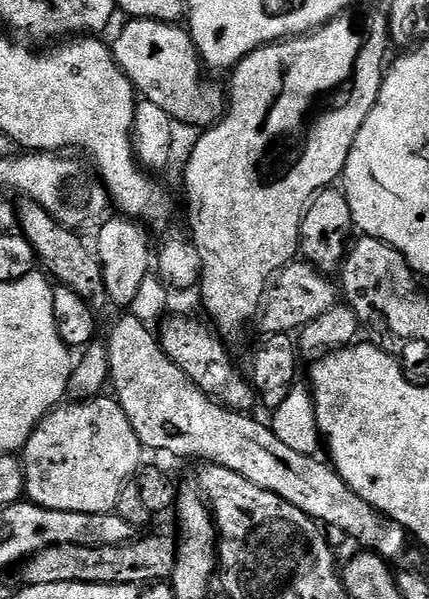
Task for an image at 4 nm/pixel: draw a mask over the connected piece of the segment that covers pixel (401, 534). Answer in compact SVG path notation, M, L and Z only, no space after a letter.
M124 314L111 328L106 337L108 345L108 357L110 358L109 383L114 398L122 406L126 418L130 421L135 434L143 449L168 452L174 456L184 458L198 458L197 460L220 465L228 470L234 470L240 477L253 482L271 493L278 494L290 506L302 510L310 519L321 525L329 524L332 528L341 528L352 540L360 543L364 550L377 552L383 560L397 562L408 556L408 543L410 537L402 525L394 522L389 516L384 516L377 508L370 506L354 490L348 488L348 483L332 467L331 463L318 460L315 455L299 453L298 450L290 450L274 434L272 428L254 419L249 413L237 412L222 405L209 394L200 390L196 383L189 378L177 364L162 350L159 337L149 328L145 321L140 320L135 314Z

